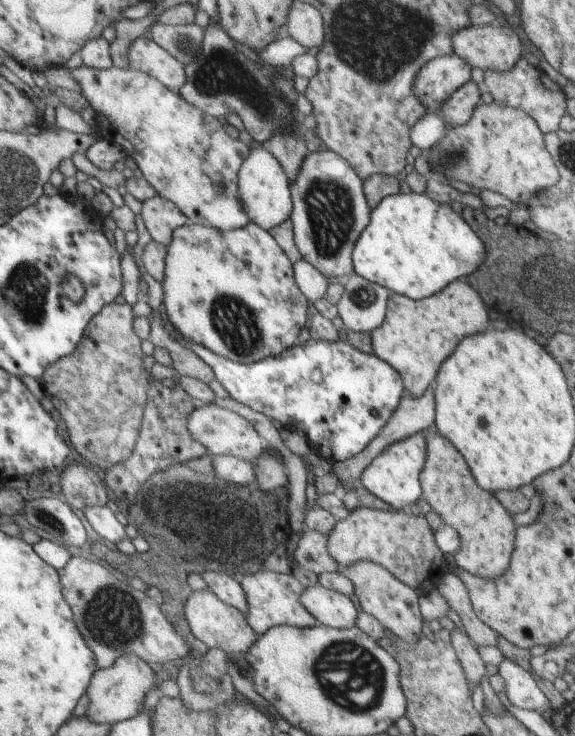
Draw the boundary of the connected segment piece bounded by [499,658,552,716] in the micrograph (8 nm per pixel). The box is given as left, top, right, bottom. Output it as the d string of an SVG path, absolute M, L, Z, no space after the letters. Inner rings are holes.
M504 658L499 665L499 674L504 679L506 699L509 705L526 710L536 710L542 716L552 710L544 691L534 684L532 675L514 661Z

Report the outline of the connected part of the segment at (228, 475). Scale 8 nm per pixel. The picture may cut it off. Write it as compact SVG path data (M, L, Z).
M212 455L212 466L214 466L215 475L226 482L232 482L238 486L248 486L255 482L255 463L246 462L242 458L230 455Z

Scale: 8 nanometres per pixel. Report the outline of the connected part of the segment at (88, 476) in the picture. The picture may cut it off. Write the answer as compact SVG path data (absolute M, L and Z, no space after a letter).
M72 462L66 466L59 482L66 502L74 510L84 510L88 506L106 506L109 500L102 479L84 464Z

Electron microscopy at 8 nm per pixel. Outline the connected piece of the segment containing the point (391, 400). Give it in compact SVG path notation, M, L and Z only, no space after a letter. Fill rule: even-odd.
M163 310L155 311L162 320L163 327L169 335L173 335L181 344L188 346L202 358L214 371L215 378L226 389L226 392L246 406L250 406L258 412L262 412L268 418L274 418L292 431L303 432L309 446L322 456L326 456L331 462L345 461L360 454L380 434L384 424L390 420L392 412L396 410L400 399L406 395L403 378L387 362L382 362L372 353L362 352L347 341L325 341L309 339L302 346L294 345L284 350L278 356L264 358L254 364L238 364L228 358L222 358L202 344L196 344L188 338L184 338L170 321L163 315Z

